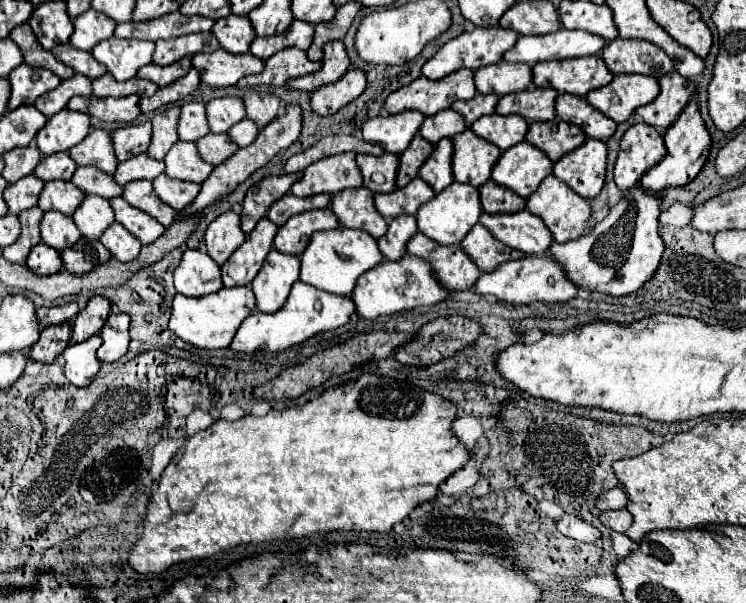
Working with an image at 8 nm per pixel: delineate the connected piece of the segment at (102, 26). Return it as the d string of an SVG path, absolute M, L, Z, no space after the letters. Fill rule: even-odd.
M89 8L85 14L73 20L73 26L75 30L69 38L69 44L77 50L91 52L91 48L97 46L101 40L113 36L113 30L117 24L111 18L107 18L105 14L99 14Z

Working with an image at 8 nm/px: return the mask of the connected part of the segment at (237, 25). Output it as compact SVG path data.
M235 14L217 20L211 32L217 38L219 46L223 50L229 50L231 54L245 54L249 50L249 44L257 36L247 16L235 16Z

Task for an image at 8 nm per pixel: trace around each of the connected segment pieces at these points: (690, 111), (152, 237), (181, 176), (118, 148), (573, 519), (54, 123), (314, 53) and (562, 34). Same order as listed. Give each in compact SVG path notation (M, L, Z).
M691 100L687 104L687 108L681 112L681 116L677 118L677 122L667 130L665 134L665 146L667 146L667 156L651 166L639 180L639 188L647 190L647 192L663 192L665 188L671 186L685 186L689 184L703 168L707 156L709 156L709 148L711 148L711 136L703 124L703 118L699 114L699 106L695 100Z
M117 196L117 198L109 200L109 202L111 202L111 208L115 212L115 220L119 224L123 224L141 244L155 242L165 232L165 226L163 224L159 224L147 212L137 210L131 204L127 204L121 196Z
M177 142L165 156L165 174L177 180L203 184L213 166L203 162L193 142Z
M151 122L125 126L113 132L113 148L119 162L125 162L141 152L147 152L151 140Z
M565 514L563 518L559 518L557 528L563 536L569 536L579 542L595 542L599 538L597 528L593 528L591 524L587 524L585 520L581 520L579 516L573 516L573 514Z
M61 110L47 120L43 130L37 134L37 148L43 156L55 152L67 152L75 144L79 144L89 134L89 116L81 112Z
M347 2L343 4L335 18L331 22L323 22L323 24L317 24L315 26L315 36L313 36L313 44L311 48L307 50L307 58L309 60L321 60L323 58L323 44L331 42L331 40L343 40L343 36L347 34L355 14L359 12L359 4L357 2Z
M557 30L545 36L519 36L517 44L507 50L503 60L537 64L543 60L563 60L593 56L605 46L605 40L583 30Z

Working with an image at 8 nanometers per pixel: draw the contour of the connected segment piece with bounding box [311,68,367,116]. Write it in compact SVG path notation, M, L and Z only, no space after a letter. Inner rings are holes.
M351 68L343 78L335 84L321 86L311 92L311 110L321 116L329 116L339 108L353 102L367 86L367 78L361 70Z

